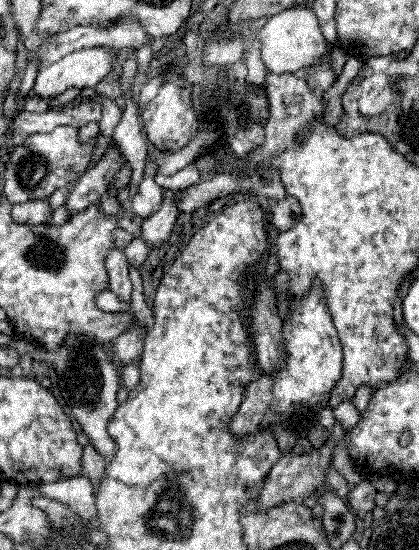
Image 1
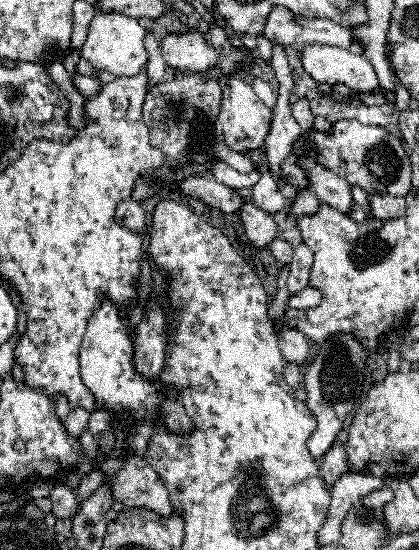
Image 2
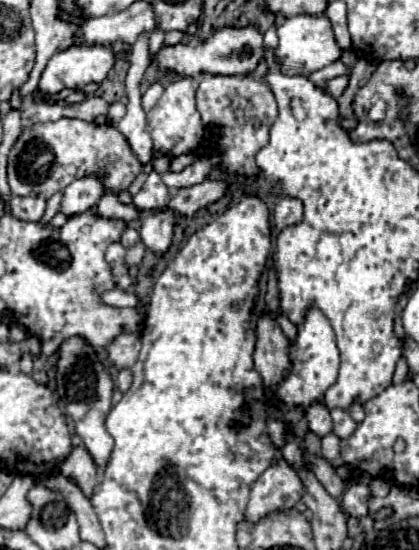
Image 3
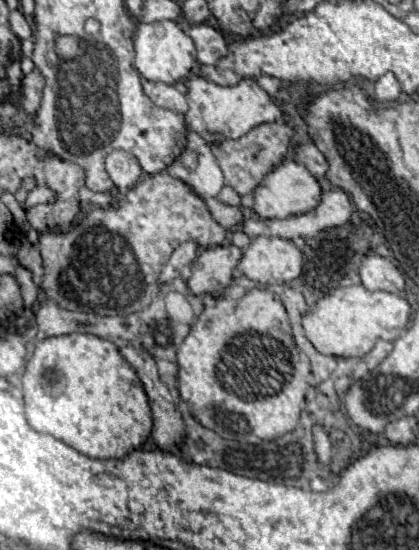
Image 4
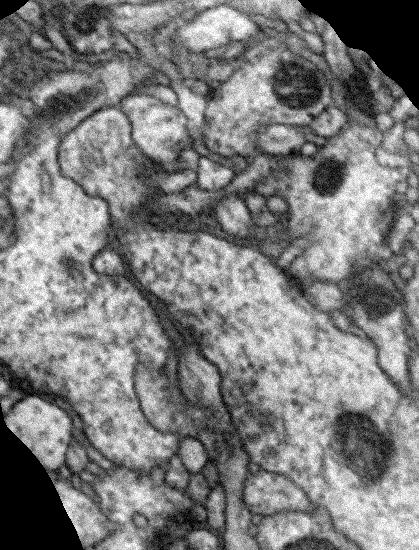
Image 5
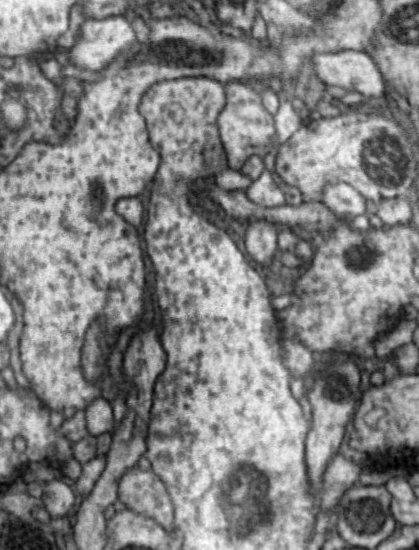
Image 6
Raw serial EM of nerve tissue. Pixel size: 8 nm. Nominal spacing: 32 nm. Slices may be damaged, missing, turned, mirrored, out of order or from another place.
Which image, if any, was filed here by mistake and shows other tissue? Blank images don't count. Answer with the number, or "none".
4

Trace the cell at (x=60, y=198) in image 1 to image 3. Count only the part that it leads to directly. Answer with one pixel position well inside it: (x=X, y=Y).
(x=51, y=207)

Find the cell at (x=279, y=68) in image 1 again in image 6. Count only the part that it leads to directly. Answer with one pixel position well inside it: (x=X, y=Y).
(x=99, y=40)

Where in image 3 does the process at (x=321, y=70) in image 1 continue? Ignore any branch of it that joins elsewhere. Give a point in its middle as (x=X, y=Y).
(x=335, y=88)

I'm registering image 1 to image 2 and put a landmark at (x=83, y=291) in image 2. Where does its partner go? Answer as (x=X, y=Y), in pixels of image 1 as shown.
(x=336, y=286)

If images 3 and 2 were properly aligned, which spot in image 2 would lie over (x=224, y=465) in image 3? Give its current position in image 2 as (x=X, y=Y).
(x=194, y=465)

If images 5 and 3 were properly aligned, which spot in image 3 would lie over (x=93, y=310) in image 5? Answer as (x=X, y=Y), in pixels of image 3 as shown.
(x=326, y=242)

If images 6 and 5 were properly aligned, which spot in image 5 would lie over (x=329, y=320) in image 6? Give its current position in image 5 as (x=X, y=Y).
(x=335, y=249)

